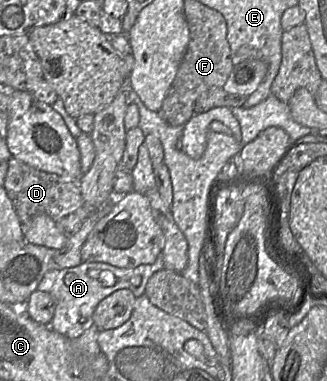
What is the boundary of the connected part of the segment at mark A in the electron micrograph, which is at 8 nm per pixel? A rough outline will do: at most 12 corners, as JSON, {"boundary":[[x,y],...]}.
{"boundary":[[82,261],[46,272],[38,289],[55,302],[48,326],[67,338],[93,326],[101,300],[140,297],[164,263],[117,268]]}

